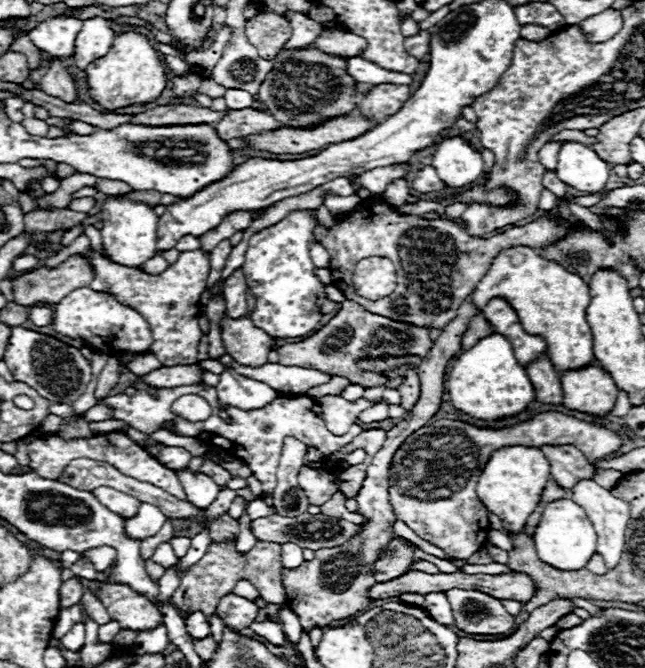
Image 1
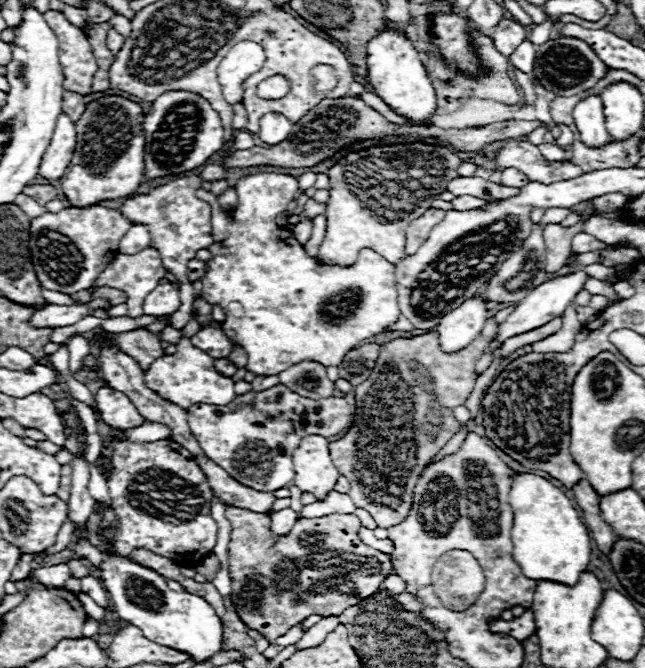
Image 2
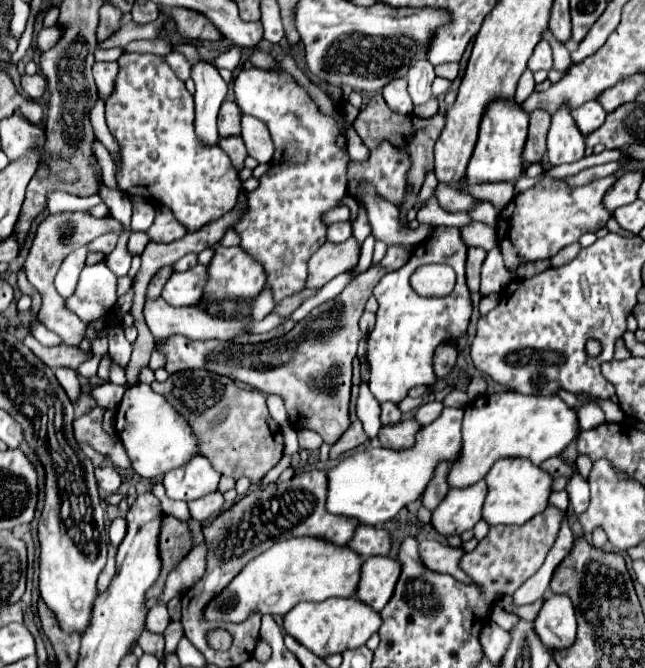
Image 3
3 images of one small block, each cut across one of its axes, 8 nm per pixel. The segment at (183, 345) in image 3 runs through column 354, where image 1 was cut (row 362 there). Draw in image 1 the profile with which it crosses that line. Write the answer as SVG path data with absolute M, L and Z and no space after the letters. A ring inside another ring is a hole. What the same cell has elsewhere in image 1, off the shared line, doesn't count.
M344 300L340 312L322 330L318 330L316 334L312 334L302 342L280 346L278 364L314 368L330 376L350 376L358 360L366 356L384 356L384 354L426 356L428 350L432 348L432 340L428 334L430 334L428 328L416 328L410 324L394 322L386 316L378 316L364 310L360 304L352 300Z

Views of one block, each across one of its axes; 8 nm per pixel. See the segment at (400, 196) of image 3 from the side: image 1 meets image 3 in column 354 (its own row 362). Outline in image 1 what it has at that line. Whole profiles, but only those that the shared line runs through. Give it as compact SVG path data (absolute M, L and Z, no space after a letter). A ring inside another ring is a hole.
M86 250L84 252L92 260L92 268L96 272L90 288L96 292L108 292L116 296L122 304L136 308L146 320L152 332L152 346L150 354L154 354L162 366L176 366L176 364L196 364L198 356L198 342L200 342L200 296L206 288L206 278L210 272L208 254L200 250L182 252L180 258L170 264L162 274L150 276L140 270L132 270L126 266L116 266L104 260L98 252Z

